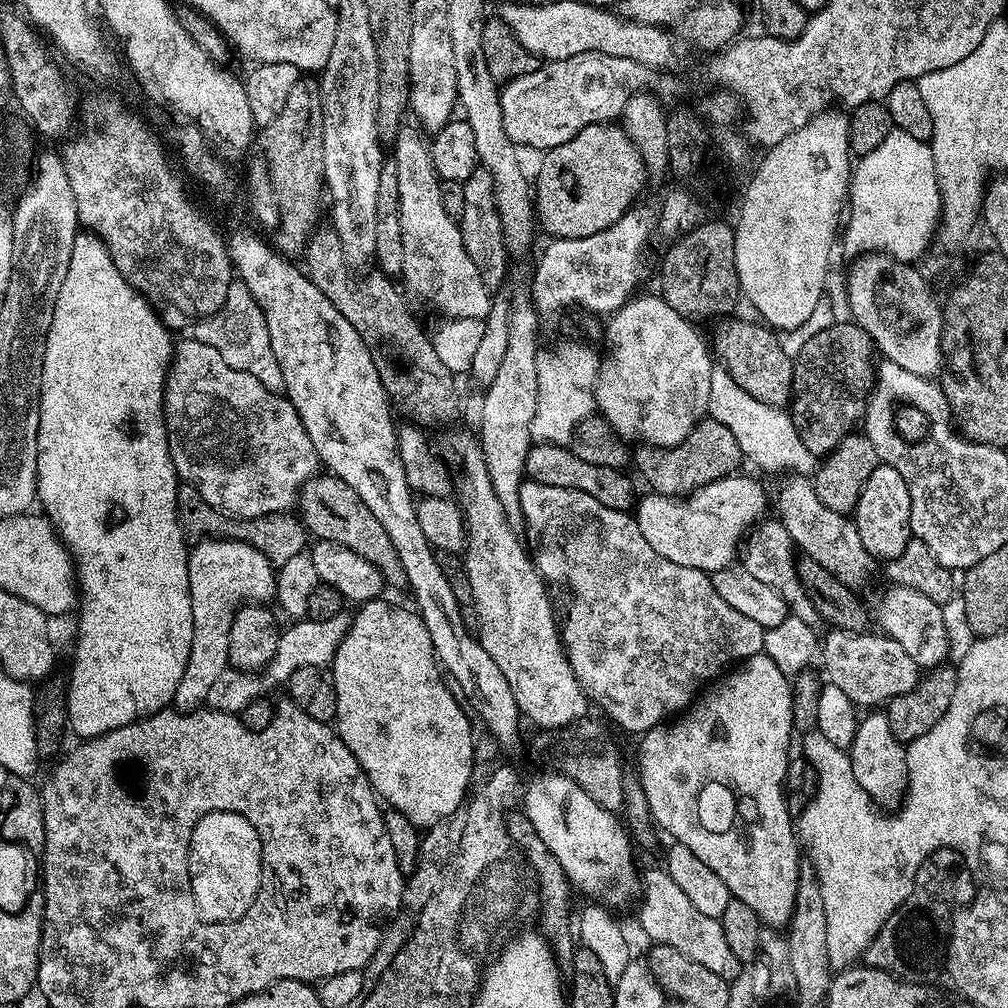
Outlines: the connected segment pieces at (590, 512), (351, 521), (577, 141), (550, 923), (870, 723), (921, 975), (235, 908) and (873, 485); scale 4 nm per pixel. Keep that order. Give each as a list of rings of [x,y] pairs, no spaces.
[[[525,479],[520,487],[520,498],[526,533],[528,532],[529,538],[536,543],[534,563],[541,577],[548,582],[565,580],[569,590],[572,591],[572,601],[568,604],[568,617],[564,622],[562,620],[564,654],[568,657],[570,666],[574,670],[574,678],[578,678],[580,689],[595,707],[597,704],[606,715],[612,716],[613,725],[616,723],[618,727],[625,728],[628,732],[636,732],[635,734],[646,733],[655,724],[665,723],[673,714],[687,709],[697,699],[701,689],[709,682],[715,681],[729,666],[763,653],[766,631],[763,626],[754,622],[754,618],[746,618],[746,614],[738,614],[734,606],[728,605],[722,599],[722,594],[714,590],[709,573],[690,566],[678,566],[678,562],[670,562],[670,558],[662,558],[662,554],[658,554],[658,550],[654,550],[646,542],[646,538],[642,538],[642,530],[638,530],[635,519],[627,511],[602,506],[598,498],[590,498],[590,494],[582,494],[578,490],[566,490],[562,486],[546,486],[542,482],[529,479]]]
[[[331,474],[311,476],[300,490],[298,512],[305,529],[316,540],[329,540],[362,554],[384,575],[389,585],[404,580],[400,559],[386,530],[382,530],[382,522],[370,514],[370,506],[366,506],[366,502],[362,502],[362,498],[358,498],[358,494],[354,494],[354,490],[342,482],[342,478]]]
[[[619,123],[586,126],[572,138],[562,142],[562,146],[554,146],[545,151],[545,162],[534,183],[534,212],[539,227],[541,224],[549,232],[549,237],[562,240],[598,234],[614,226],[618,218],[622,218],[637,203],[636,195],[643,190],[644,180],[646,181],[646,173],[642,158]]]
[[[518,810],[514,813],[511,811],[505,815],[505,820],[507,822],[507,833],[510,834],[513,845],[517,849],[522,848],[525,856],[523,856],[523,859],[526,862],[528,860],[533,872],[539,878],[541,906],[539,931],[551,946],[552,956],[559,966],[561,975],[571,975],[571,972],[576,967],[574,956],[576,948],[578,949],[574,927],[574,912],[572,916],[572,894],[570,892],[572,890],[572,883],[565,871],[562,870],[561,862],[558,861],[558,858],[554,857],[550,848],[546,846],[546,842],[539,837],[534,824],[530,822],[527,815]]]
[[[883,711],[872,712],[857,723],[850,755],[858,786],[862,786],[873,804],[881,809],[895,809],[908,791],[908,758],[905,745],[891,733],[890,722]]]
[[[937,848],[933,850],[933,852],[918,866],[916,877],[914,878],[912,889],[910,890],[908,897],[900,903],[899,908],[894,909],[892,913],[890,913],[888,921],[880,927],[880,933],[872,939],[870,946],[864,951],[864,955],[862,957],[863,963],[870,968],[881,968],[882,970],[886,970],[889,974],[891,974],[891,976],[897,976],[899,980],[915,980],[917,982],[927,981],[929,979],[927,976],[930,975],[931,972],[939,966],[939,964],[941,967],[942,961],[945,959],[946,945],[948,943],[948,934],[950,931],[948,923],[952,913],[955,912],[957,908],[963,908],[964,905],[972,901],[977,894],[977,885],[972,885],[972,882],[974,882],[974,875],[971,870],[967,868],[967,864],[960,856],[959,852],[955,852],[952,848]]]
[[[230,808],[222,810],[222,814],[208,816],[202,820],[198,830],[194,832],[194,850],[192,850],[192,876],[194,876],[194,890],[198,896],[198,902],[208,918],[220,918],[222,928],[232,928],[238,922],[240,924],[250,916],[248,906],[258,906],[258,904],[270,904],[270,896],[274,896],[274,886],[270,884],[260,866],[266,866],[266,852],[262,838],[256,830],[256,822],[250,818],[244,818],[240,814],[242,810]]]
[[[881,462],[866,478],[854,509],[854,521],[862,546],[877,561],[887,562],[902,554],[910,539],[910,490],[894,466]]]

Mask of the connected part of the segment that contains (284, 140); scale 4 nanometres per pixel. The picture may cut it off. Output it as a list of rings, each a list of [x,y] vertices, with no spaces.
[[[304,74],[301,75],[298,82],[294,82],[294,87],[290,89],[290,95],[286,98],[285,104],[282,105],[282,110],[278,110],[278,114],[271,120],[270,123],[263,125],[258,132],[258,148],[260,144],[260,152],[264,155],[262,161],[263,167],[268,174],[268,181],[272,184],[272,190],[276,195],[276,205],[280,211],[278,222],[274,225],[274,232],[276,232],[276,240],[274,244],[281,253],[292,254],[288,252],[296,252],[296,254],[303,253],[305,246],[308,244],[308,237],[314,231],[316,220],[316,207],[320,204],[320,192],[322,196],[322,185],[324,184],[324,127],[322,126],[322,94],[320,93],[320,82],[315,75]]]

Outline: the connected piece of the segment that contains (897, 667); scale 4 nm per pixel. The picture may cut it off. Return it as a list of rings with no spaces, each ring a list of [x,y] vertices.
[[[832,628],[823,633],[818,648],[818,660],[824,663],[823,675],[827,683],[838,686],[853,704],[863,706],[871,700],[887,702],[896,695],[906,694],[918,681],[918,669],[914,658],[885,634],[871,636],[871,631],[852,633],[850,630]]]

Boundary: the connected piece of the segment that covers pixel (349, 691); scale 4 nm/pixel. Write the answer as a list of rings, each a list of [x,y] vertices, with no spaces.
[[[384,598],[365,600],[357,608],[360,609],[351,617],[348,633],[330,665],[336,691],[334,727],[354,758],[358,758],[377,797],[384,802],[389,800],[410,823],[427,830],[444,817],[461,811],[473,787],[472,724],[456,701],[457,693],[440,681],[442,668],[430,642],[430,630],[426,630],[420,615],[411,607],[387,604]]]

